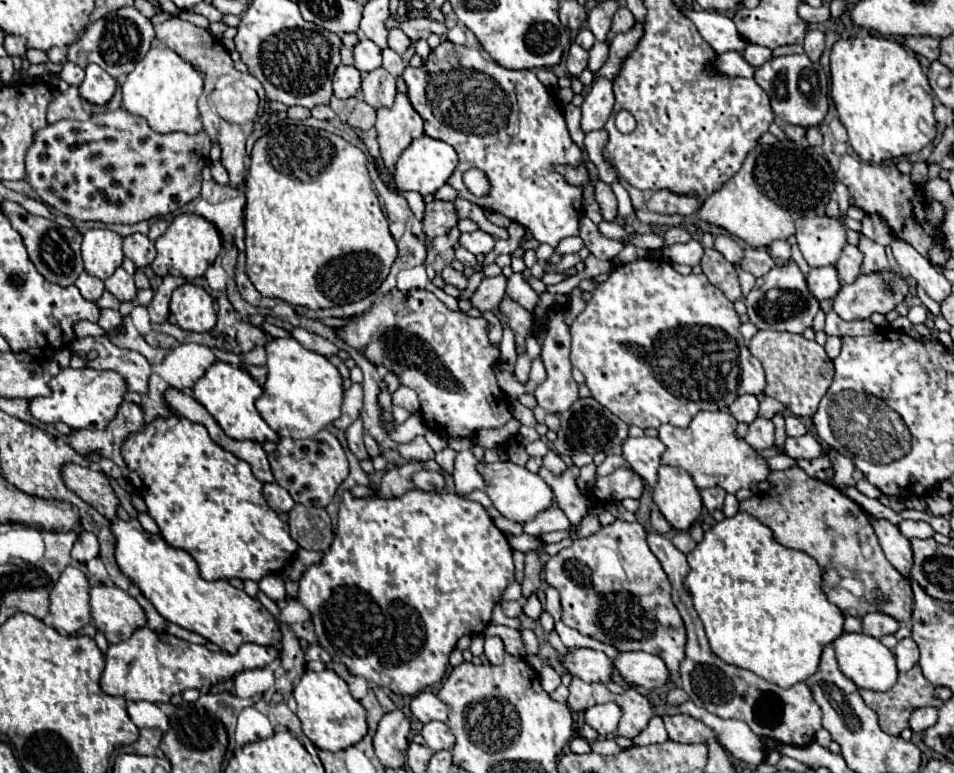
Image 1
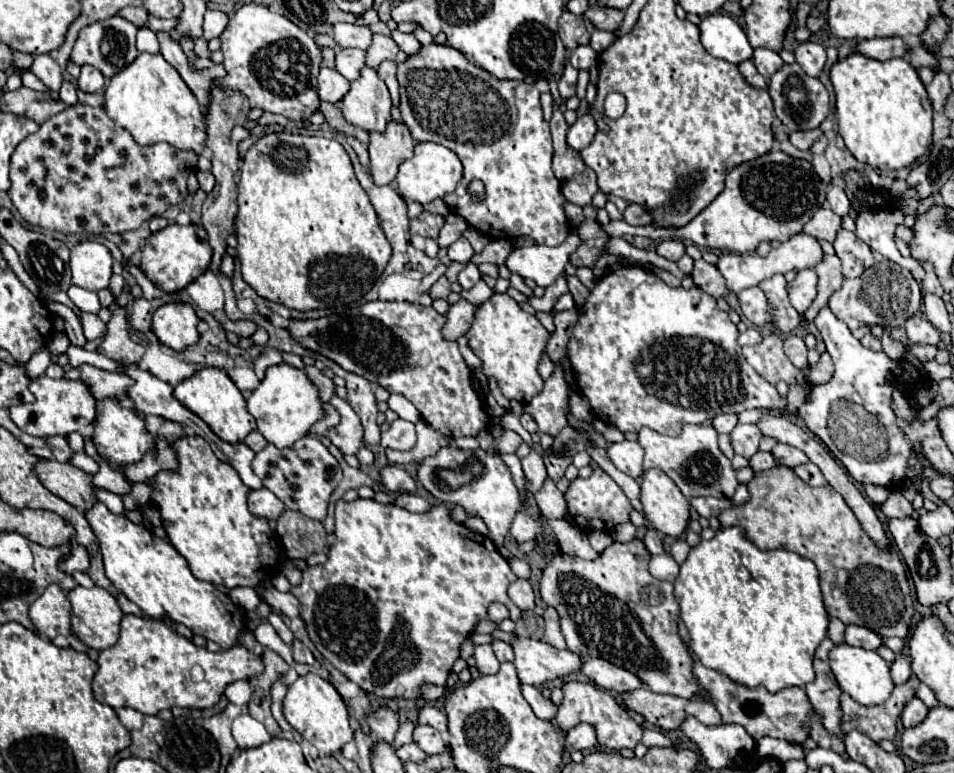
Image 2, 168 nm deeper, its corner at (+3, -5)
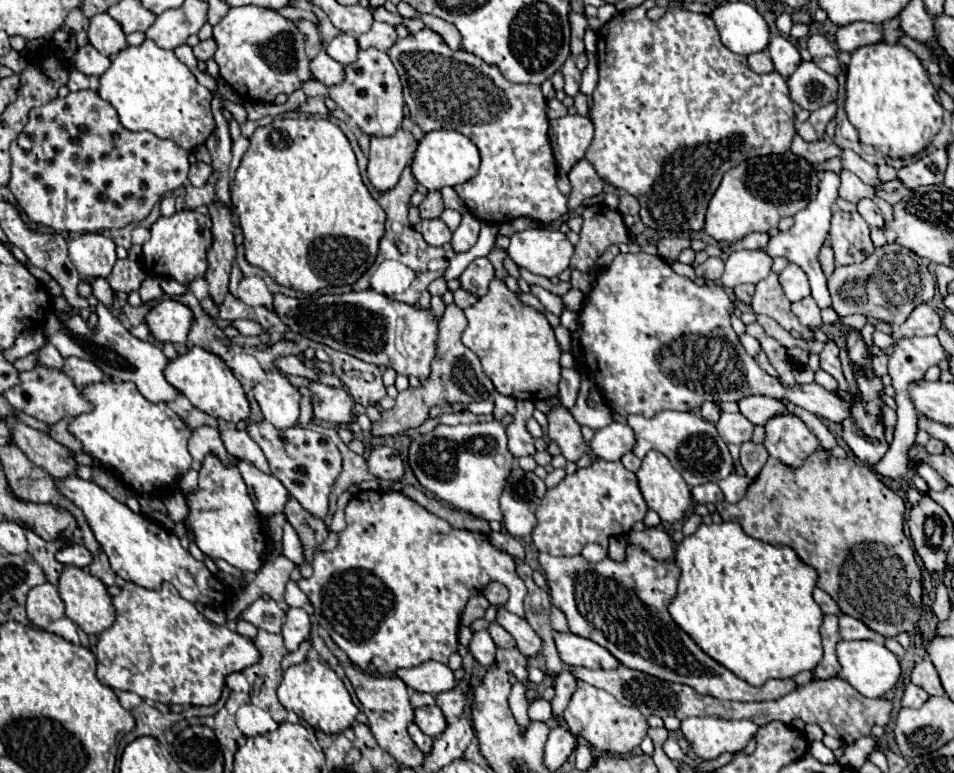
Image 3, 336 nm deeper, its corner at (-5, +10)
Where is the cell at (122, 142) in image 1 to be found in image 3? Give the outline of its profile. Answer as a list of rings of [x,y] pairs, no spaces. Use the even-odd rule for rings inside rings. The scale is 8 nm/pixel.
[[[79,90],[79,92],[69,92],[65,98],[55,98],[43,106],[31,108],[29,120],[23,126],[23,132],[11,144],[11,180],[7,186],[13,192],[13,196],[17,198],[19,208],[25,212],[25,216],[33,224],[47,226],[55,232],[65,232],[65,230],[67,232],[103,232],[103,230],[113,230],[113,228],[125,228],[127,224],[137,224],[137,222],[145,220],[147,214],[151,212],[151,208],[161,200],[163,194],[173,192],[179,186],[185,186],[187,172],[189,172],[187,158],[189,158],[189,152],[179,148],[173,140],[161,140],[151,132],[127,132],[127,128],[123,128],[119,124],[119,116],[115,116],[115,108],[111,108],[111,104],[101,100],[97,92]]]

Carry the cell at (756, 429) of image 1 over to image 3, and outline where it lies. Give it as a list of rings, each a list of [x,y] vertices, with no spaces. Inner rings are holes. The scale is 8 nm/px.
[[[721,412],[717,424],[715,424],[719,436],[727,442],[727,444],[743,444],[751,438],[753,434],[753,424],[739,412],[729,414],[729,412]]]

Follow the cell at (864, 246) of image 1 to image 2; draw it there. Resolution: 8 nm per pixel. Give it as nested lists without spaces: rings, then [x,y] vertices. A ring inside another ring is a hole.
[[[841,229],[837,233],[837,239],[833,243],[837,257],[843,263],[843,275],[845,277],[859,277],[867,267],[875,263],[871,247],[863,243],[855,233]]]

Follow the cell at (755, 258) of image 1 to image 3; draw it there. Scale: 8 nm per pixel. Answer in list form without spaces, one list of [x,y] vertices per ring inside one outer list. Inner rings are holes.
[[[771,272],[765,280],[755,284],[755,296],[751,302],[757,314],[767,314],[775,322],[779,322],[785,330],[799,330],[799,320],[791,312],[791,302],[783,294],[777,274]]]

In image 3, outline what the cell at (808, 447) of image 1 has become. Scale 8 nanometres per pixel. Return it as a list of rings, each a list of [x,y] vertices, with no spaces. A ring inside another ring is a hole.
[[[779,414],[767,420],[763,446],[775,460],[799,468],[803,460],[819,448],[819,440],[799,416]]]

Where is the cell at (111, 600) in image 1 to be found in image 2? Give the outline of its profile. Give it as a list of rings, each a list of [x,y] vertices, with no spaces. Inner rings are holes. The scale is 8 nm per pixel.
[[[75,587],[69,591],[69,601],[73,607],[73,631],[87,647],[103,651],[117,643],[123,611],[119,611],[119,603],[109,591]]]

